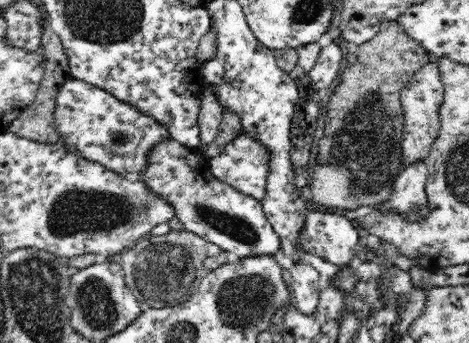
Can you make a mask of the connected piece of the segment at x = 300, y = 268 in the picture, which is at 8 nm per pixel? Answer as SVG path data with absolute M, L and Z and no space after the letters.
M300 260L293 266L289 288L294 297L293 306L304 315L311 316L319 306L320 275L308 261Z

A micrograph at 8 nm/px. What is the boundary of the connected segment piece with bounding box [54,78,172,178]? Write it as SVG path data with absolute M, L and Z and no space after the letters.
M74 78L58 91L54 125L62 142L78 149L84 159L131 178L145 171L149 152L157 142L172 139L168 129L156 119L112 97L106 90Z

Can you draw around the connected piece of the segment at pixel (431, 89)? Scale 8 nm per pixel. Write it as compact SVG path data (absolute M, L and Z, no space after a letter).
M428 62L418 72L414 73L412 80L400 91L401 105L404 113L402 134L403 166L419 160L424 160L432 148L432 144L439 135L441 122L439 117L440 106L444 97L444 85L440 78L437 63Z

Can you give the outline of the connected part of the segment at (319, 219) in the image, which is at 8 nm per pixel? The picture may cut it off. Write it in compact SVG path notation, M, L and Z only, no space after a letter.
M307 211L298 244L305 252L321 256L339 268L346 268L354 255L361 254L363 241L344 215Z

